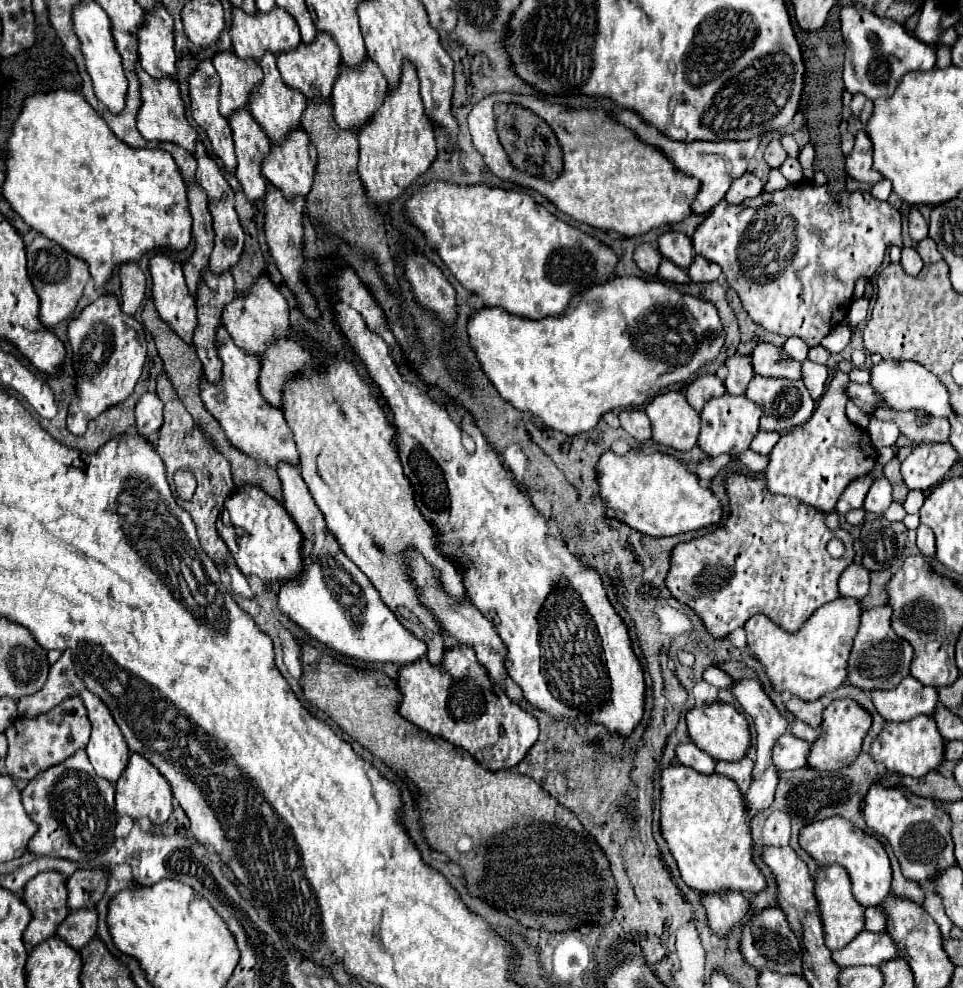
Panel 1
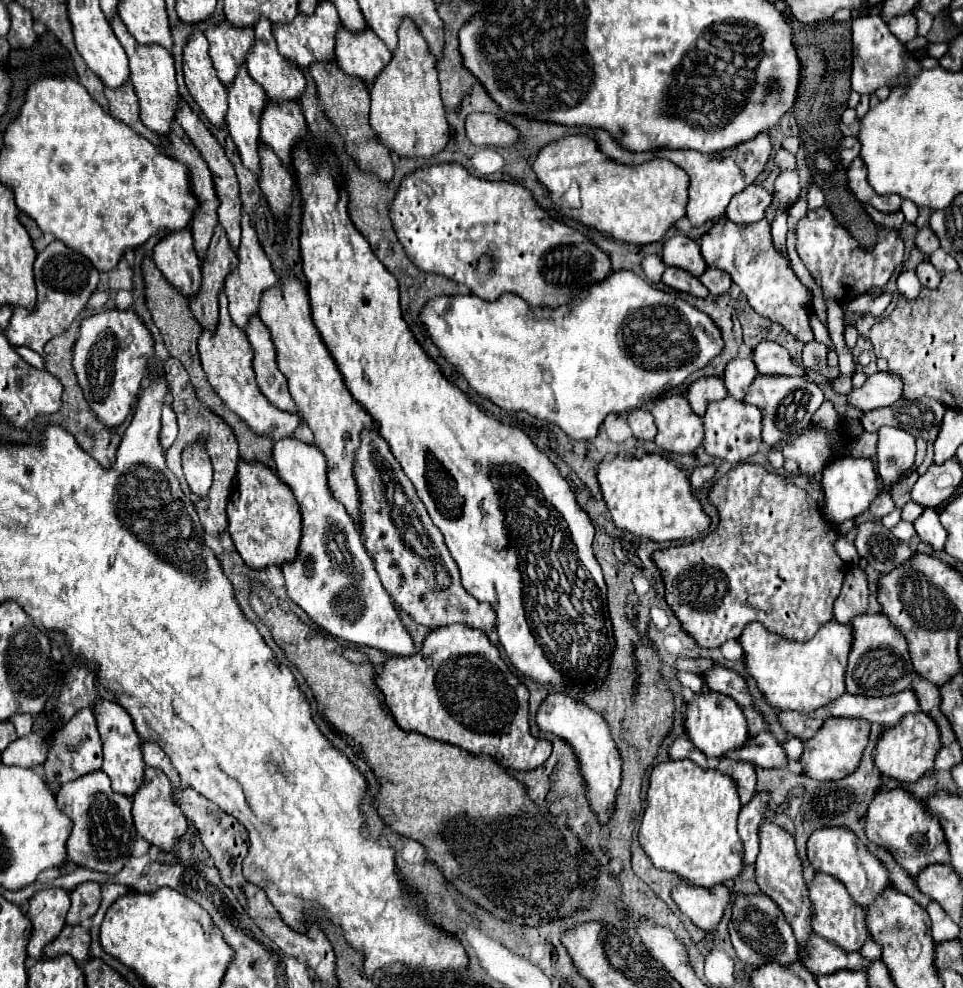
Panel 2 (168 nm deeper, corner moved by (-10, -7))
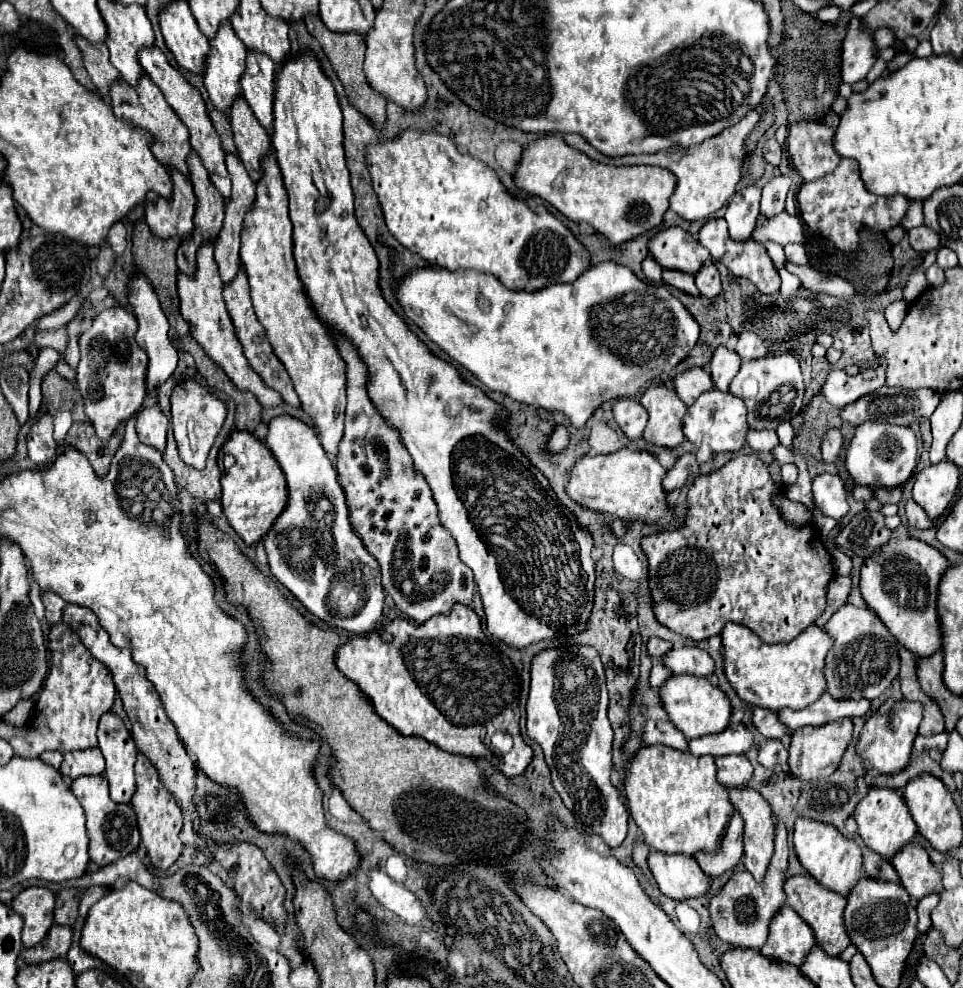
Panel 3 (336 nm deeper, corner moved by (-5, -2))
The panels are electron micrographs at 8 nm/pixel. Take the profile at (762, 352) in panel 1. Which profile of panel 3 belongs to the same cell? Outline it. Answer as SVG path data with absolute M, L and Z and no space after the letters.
M741 332L741 334L737 336L735 352L737 352L743 360L753 360L753 358L765 356L767 346L765 346L765 342L763 342L757 334L753 334L753 332Z

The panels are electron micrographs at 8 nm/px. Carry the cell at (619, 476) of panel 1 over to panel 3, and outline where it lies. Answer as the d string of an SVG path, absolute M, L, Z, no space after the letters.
M621 448L607 456L583 456L573 464L567 482L567 494L581 506L609 514L611 518L621 520L643 520L659 530L671 526L671 518L667 518L665 492L661 486L661 478L665 476L665 468L651 456L649 452Z

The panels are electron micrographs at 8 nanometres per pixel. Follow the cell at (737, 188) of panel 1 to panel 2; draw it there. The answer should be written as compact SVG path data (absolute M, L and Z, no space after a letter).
M748 185L744 191L734 195L726 209L726 217L734 223L748 225L760 221L766 209L772 205L772 195L760 185Z

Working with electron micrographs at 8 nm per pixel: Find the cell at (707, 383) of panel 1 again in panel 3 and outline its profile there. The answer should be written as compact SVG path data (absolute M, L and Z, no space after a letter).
M691 368L691 370L677 374L673 378L673 386L675 386L675 392L679 394L679 398L687 406L691 406L695 402L695 398L699 398L705 390L713 388L713 382L711 382L711 374L705 368Z

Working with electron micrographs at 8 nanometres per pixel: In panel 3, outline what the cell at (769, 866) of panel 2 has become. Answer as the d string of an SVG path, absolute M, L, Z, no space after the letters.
M733 786L733 788L727 788L729 792L729 802L733 804L733 808L741 814L743 818L743 864L745 868L753 874L753 878L757 882L763 880L765 876L765 870L767 870L767 864L769 864L769 858L773 854L773 824L775 824L775 818L773 818L773 812L771 812L771 806L767 804L767 800L753 788L745 788L745 786Z

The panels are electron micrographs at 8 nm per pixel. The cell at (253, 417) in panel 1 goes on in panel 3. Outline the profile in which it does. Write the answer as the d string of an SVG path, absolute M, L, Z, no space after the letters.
M205 242L197 250L197 270L193 276L185 276L181 272L177 274L177 288L179 288L179 300L181 300L181 314L191 324L193 338L197 338L197 342L203 346L203 350L209 354L209 358L213 358L213 362L217 362L225 370L225 374L233 380L233 384L237 384L239 390L253 392L257 396L257 400L261 402L261 406L265 406L265 408L279 406L283 402L281 396L273 388L265 386L261 376L249 366L249 362L243 354L243 346L235 334L235 326L225 308L223 280L219 276L219 270L217 270L217 264L213 258L213 244Z

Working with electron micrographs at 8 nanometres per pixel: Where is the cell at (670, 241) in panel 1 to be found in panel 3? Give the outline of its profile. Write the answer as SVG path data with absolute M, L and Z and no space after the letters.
M683 228L659 230L647 244L649 254L669 270L679 270L687 274L697 274L709 252Z

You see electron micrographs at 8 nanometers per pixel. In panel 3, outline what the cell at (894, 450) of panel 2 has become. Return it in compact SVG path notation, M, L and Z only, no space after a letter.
M863 422L845 450L845 468L855 484L893 488L905 484L917 462L917 438L909 426L895 426L885 422Z

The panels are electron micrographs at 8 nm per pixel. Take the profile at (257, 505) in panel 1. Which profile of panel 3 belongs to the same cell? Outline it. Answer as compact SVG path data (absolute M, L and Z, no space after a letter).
M233 428L229 440L223 444L223 452L229 452L237 458L237 464L229 470L223 470L221 476L223 514L233 526L233 530L247 544L255 544L269 532L269 526L273 526L277 514L281 514L281 510L285 508L287 486L285 486L283 470L277 464L271 450L247 430Z

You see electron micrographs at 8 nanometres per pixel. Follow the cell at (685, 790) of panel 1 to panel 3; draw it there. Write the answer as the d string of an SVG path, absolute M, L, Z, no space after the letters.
M665 744L643 746L629 760L625 768L625 798L631 818L645 836L645 844L651 850L661 850L667 854L693 856L697 850L713 852L721 844L725 826L733 816L733 806L727 798L727 790L717 782L717 768L711 756L693 756L683 750L669 748Z

